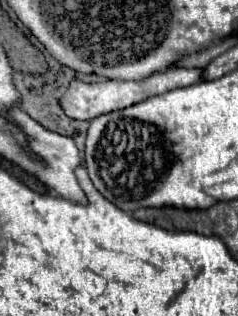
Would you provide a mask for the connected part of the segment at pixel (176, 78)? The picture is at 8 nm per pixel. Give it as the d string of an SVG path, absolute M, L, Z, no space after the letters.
M171 68L167 72L159 72L159 74L151 74L145 80L105 80L105 82L95 82L95 84L85 84L81 80L71 82L67 94L61 98L61 106L67 112L67 116L75 118L75 120L93 120L101 114L113 112L113 110L123 110L127 106L139 104L151 96L163 94L167 90L173 88L183 88L183 86L191 86L197 84L199 80L203 80L203 68Z

